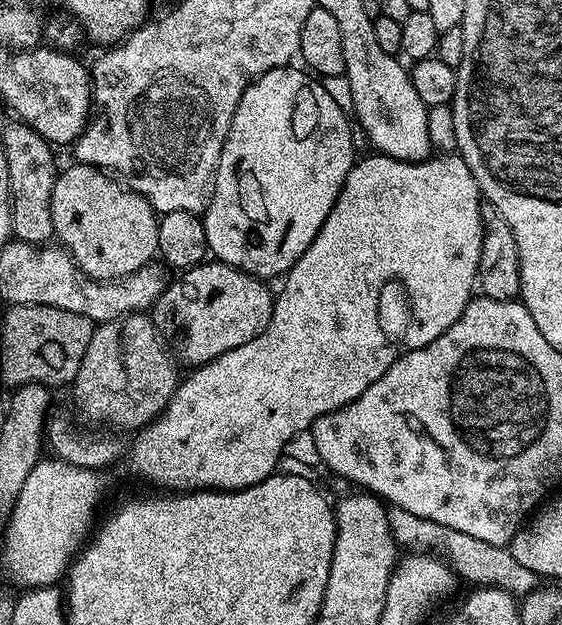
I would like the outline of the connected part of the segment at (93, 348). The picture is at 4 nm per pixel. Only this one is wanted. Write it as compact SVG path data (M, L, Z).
M146 312L129 313L116 321L104 321L96 324L92 331L92 339L81 359L80 370L73 382L75 403L79 413L87 421L95 425L112 425L112 430L133 429L139 431L151 424L162 413L163 408L173 399L181 382L180 366L170 348L161 338L161 330L155 326L154 320Z

